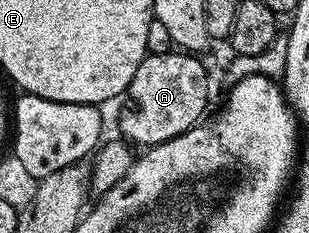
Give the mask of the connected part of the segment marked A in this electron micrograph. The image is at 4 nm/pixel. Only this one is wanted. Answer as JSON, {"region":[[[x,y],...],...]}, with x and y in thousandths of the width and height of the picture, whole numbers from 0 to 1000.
{"region":[[[557,215],[534,232],[482,232],[443,283],[443,318],[430,318],[430,352],[414,369],[405,399],[411,468],[385,498],[385,549],[395,597],[447,627],[498,627],[573,592],[599,575],[628,532],[660,511],[670,464],[670,292],[654,275],[647,245],[608,232],[589,215]]]}

